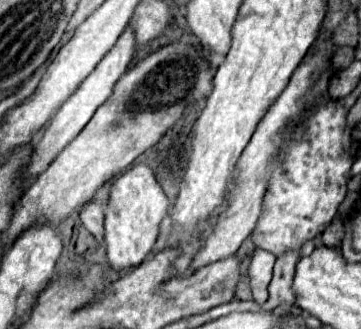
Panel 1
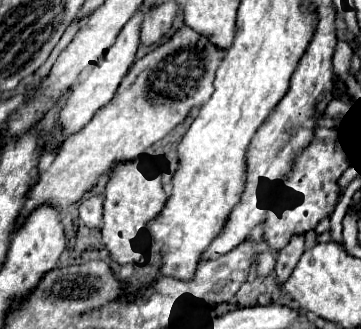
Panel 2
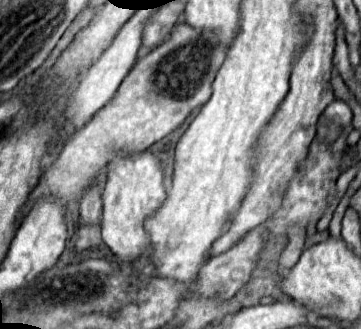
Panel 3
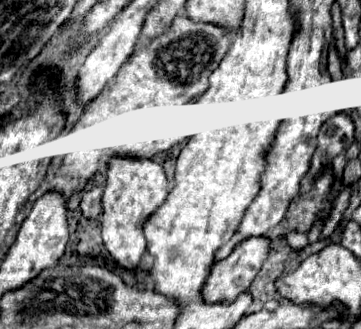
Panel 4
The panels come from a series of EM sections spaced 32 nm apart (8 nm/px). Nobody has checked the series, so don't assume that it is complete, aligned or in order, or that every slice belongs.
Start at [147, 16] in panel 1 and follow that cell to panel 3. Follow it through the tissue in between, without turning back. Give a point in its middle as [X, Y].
[160, 28]

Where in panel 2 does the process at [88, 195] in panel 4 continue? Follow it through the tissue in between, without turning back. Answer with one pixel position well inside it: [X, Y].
[91, 210]

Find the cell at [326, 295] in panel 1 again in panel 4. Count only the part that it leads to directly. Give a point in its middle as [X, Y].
[333, 275]

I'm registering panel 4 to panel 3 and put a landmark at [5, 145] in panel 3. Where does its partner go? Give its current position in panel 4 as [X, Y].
[4, 140]

